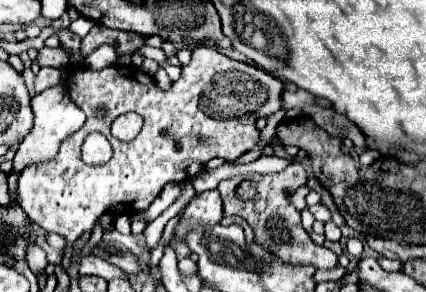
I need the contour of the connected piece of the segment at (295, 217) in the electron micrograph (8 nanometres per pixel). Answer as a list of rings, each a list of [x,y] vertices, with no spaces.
[[[293,163],[281,173],[265,175],[265,189],[257,193],[257,199],[251,203],[241,203],[235,199],[235,187],[241,181],[241,177],[225,179],[219,183],[219,193],[223,197],[223,215],[239,215],[243,217],[251,229],[255,231],[255,243],[265,247],[273,257],[277,257],[281,263],[287,265],[313,265],[315,269],[333,269],[337,267],[337,255],[321,245],[315,245],[309,237],[309,233],[301,225],[301,213],[291,205],[291,195],[297,191],[297,187],[307,183],[307,171],[301,163]]]

